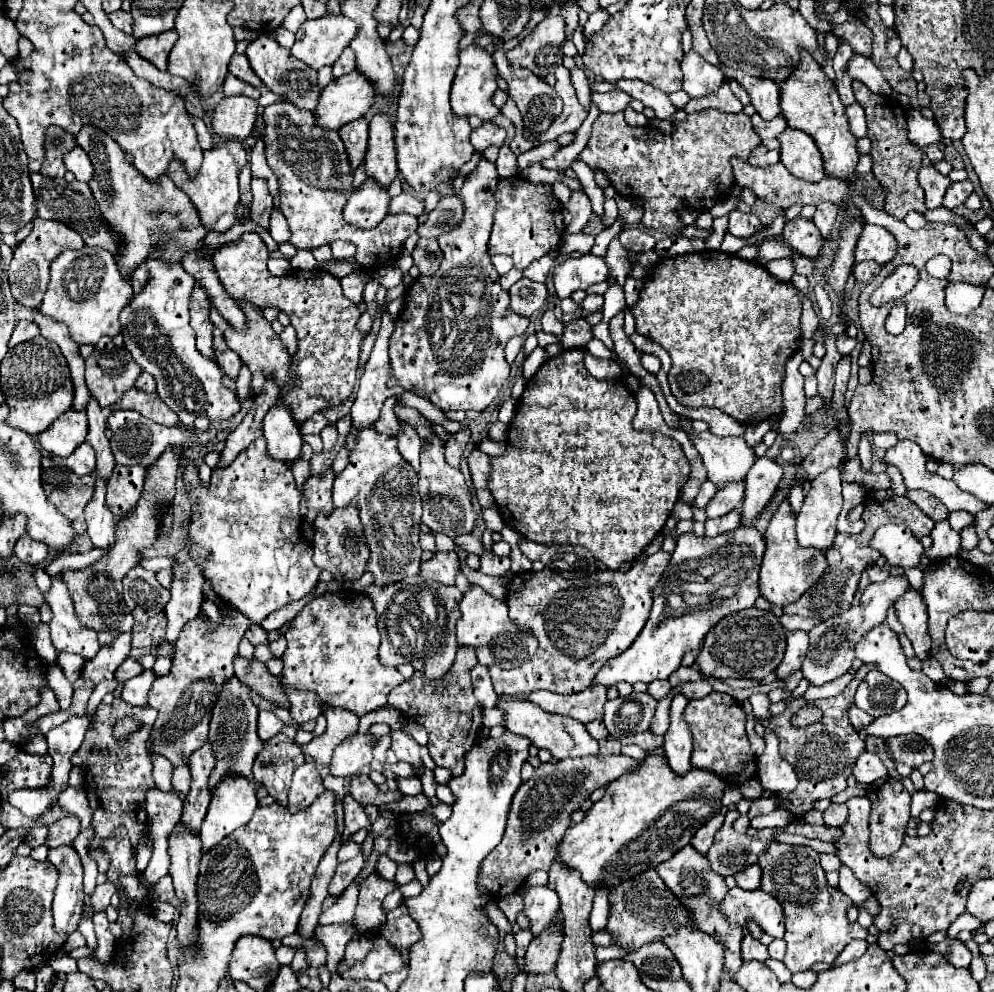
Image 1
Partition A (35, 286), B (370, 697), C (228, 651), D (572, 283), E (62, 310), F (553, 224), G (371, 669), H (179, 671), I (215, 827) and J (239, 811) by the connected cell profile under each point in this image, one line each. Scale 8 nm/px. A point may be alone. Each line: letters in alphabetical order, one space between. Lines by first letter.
A
B G
C H
D
E
F
I J

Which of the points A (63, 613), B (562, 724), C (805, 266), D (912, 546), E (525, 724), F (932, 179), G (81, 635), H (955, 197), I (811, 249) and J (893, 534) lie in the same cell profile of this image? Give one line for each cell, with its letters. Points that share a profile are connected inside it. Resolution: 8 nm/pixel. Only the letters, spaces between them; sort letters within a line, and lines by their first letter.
A G
B E
C
D J
F
H
I

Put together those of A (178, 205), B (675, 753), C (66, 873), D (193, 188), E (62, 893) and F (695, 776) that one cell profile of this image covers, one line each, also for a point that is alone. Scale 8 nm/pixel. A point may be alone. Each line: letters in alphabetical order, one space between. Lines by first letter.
A
B
C E
D
F

